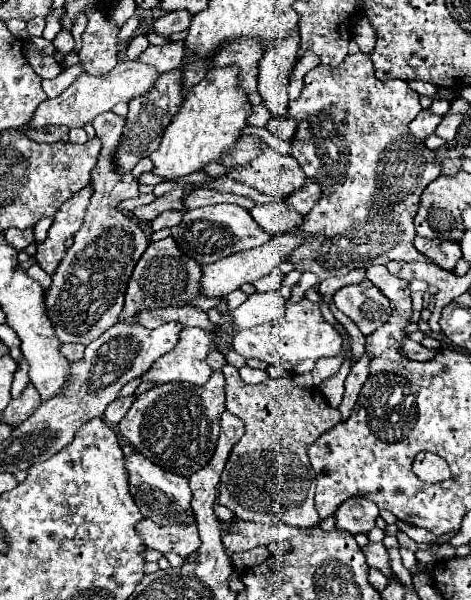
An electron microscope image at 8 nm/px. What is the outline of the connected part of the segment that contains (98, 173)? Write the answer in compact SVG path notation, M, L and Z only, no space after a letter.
M113 111L103 113L93 121L95 133L103 143L97 165L91 171L93 195L87 207L85 221L75 233L73 247L67 249L65 257L51 275L51 287L43 293L47 317L53 323L55 337L63 343L89 345L89 341L99 337L99 333L117 323L131 271L149 245L143 229L133 219L125 217L125 213L119 209L119 203L123 199L139 197L139 183L133 173L121 173L119 165L115 163L115 153L125 123L127 119L115 115Z

